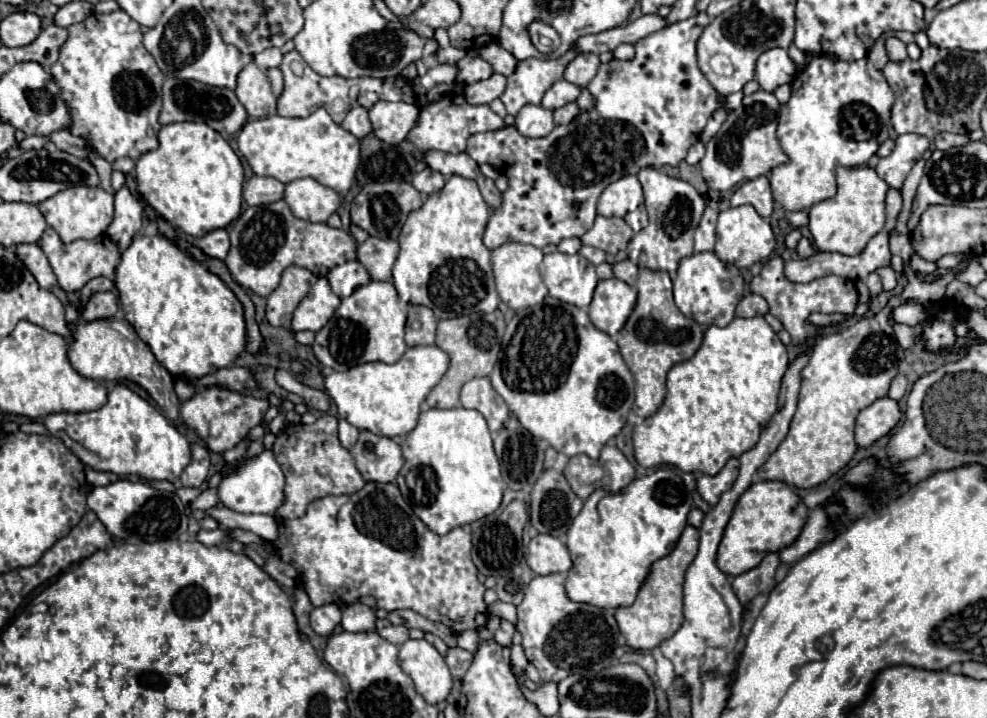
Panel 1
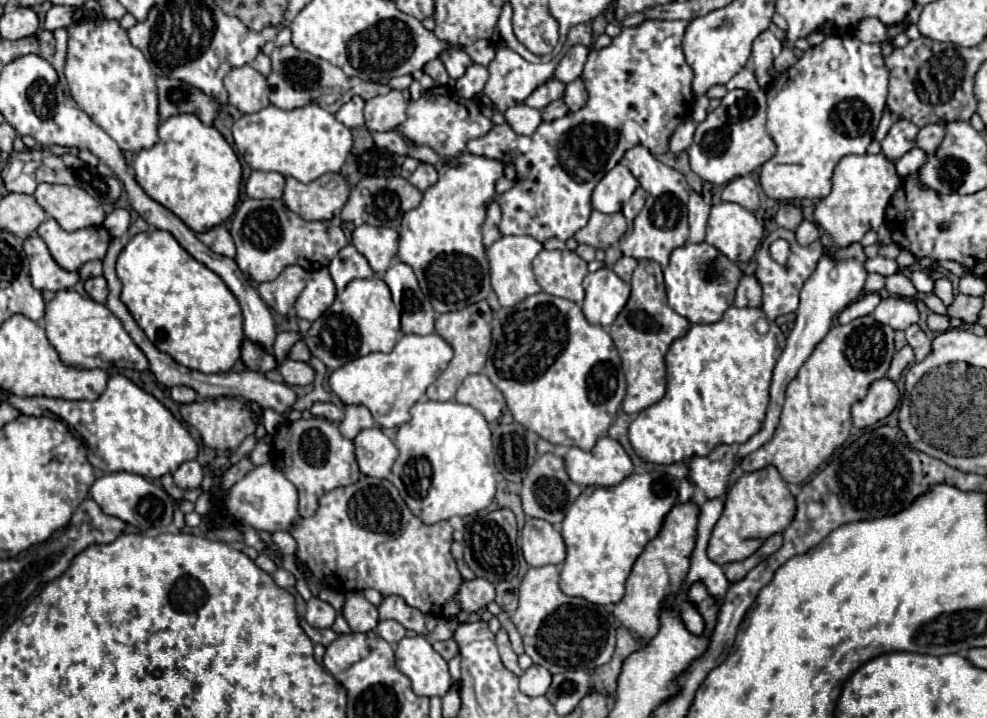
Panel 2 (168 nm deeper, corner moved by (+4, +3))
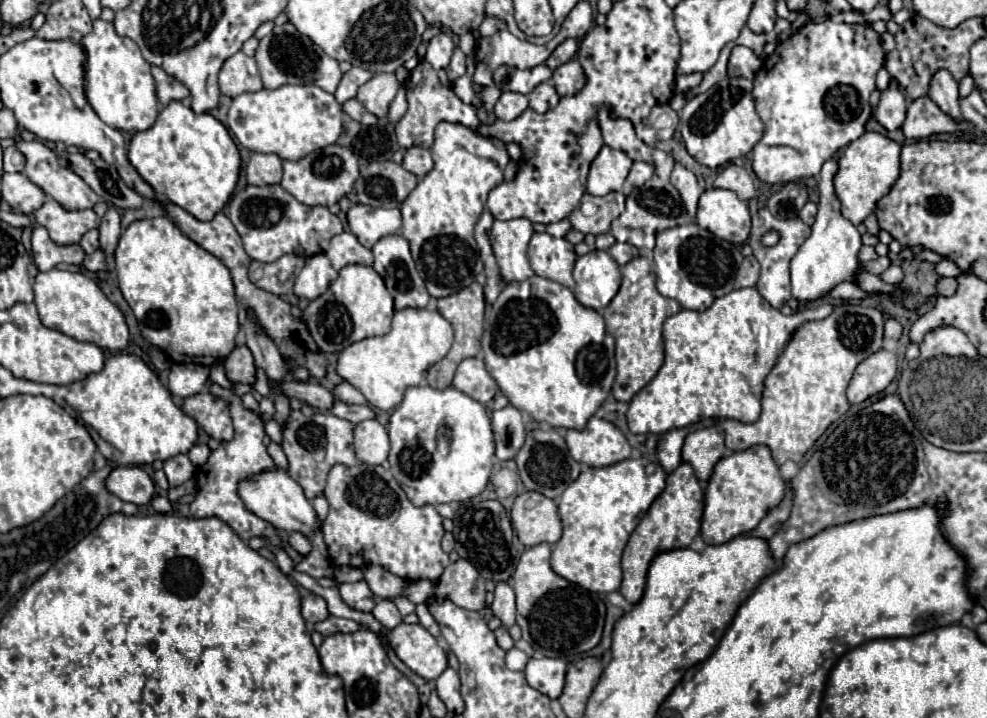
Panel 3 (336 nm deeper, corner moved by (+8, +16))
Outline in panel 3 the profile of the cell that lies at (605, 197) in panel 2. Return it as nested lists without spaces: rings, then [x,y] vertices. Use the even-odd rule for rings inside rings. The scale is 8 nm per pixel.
[[[603,146],[597,158],[591,162],[587,176],[587,192],[593,196],[605,196],[613,190],[621,190],[633,160],[625,152]]]

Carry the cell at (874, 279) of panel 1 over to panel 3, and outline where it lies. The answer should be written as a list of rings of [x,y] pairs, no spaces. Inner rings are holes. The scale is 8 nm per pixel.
[[[879,256],[877,260],[865,262],[865,264],[863,264],[863,270],[865,270],[865,272],[871,272],[871,274],[877,274],[877,276],[879,276],[881,272],[885,272],[885,270],[889,268],[889,264],[891,264],[891,262],[889,262],[889,258],[887,258],[887,256]]]

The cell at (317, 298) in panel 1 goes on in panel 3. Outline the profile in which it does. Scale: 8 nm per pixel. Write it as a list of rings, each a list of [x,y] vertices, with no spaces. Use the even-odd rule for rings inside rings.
[[[315,254],[305,260],[301,274],[295,278],[293,292],[299,298],[315,300],[317,296],[321,296],[329,288],[329,284],[331,284],[329,274],[333,274],[333,268],[331,268],[331,262],[327,260],[327,256]]]

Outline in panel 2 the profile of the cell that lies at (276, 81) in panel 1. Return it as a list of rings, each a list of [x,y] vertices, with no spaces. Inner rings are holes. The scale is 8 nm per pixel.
[[[259,53],[251,63],[249,63],[253,69],[257,69],[261,75],[265,75],[267,77],[267,73],[271,73],[271,59],[267,57],[267,55],[263,55],[263,53]]]

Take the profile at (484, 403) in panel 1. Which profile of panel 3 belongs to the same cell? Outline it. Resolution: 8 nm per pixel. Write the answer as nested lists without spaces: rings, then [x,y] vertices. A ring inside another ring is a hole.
[[[467,358],[459,364],[453,378],[453,388],[465,392],[481,404],[489,404],[497,392],[497,384],[489,376],[481,358]]]

